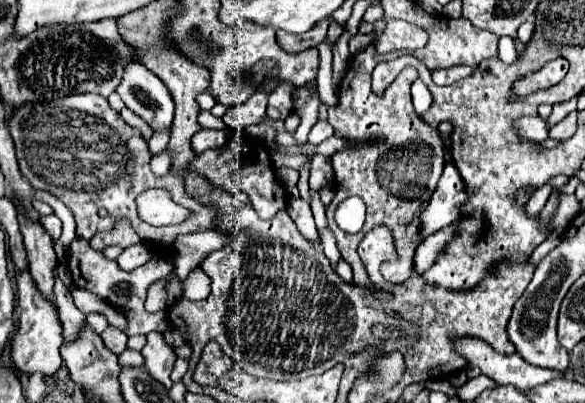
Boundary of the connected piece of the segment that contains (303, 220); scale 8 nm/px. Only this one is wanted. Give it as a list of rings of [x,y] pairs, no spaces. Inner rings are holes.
[[[302,198],[293,200],[287,207],[287,212],[296,224],[300,234],[308,241],[319,245],[320,236],[309,203]]]

